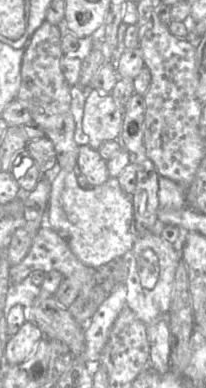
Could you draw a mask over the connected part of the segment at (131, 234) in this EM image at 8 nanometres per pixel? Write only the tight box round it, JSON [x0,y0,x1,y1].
[46,168,136,269]

